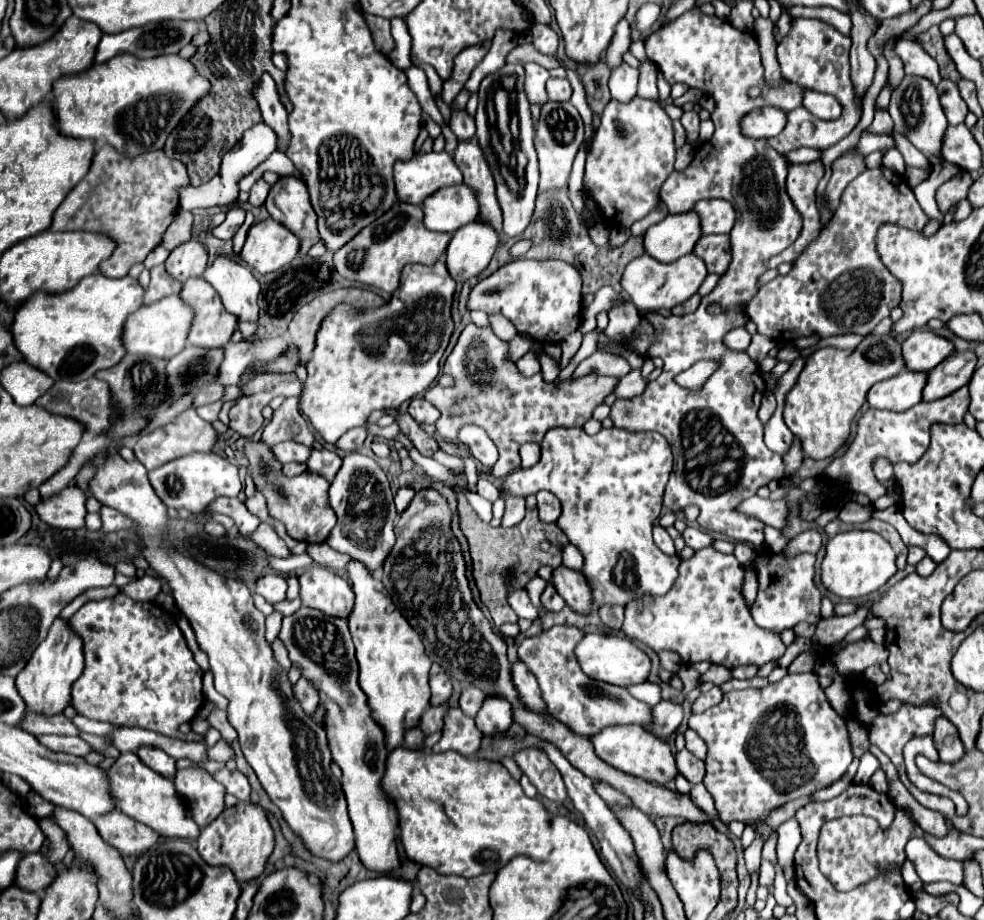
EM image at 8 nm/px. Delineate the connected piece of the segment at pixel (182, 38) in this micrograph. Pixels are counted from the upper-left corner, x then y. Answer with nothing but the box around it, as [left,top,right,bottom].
[96,20,202,62]

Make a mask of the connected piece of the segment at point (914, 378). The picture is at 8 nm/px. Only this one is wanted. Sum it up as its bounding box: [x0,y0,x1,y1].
[868,370,926,410]

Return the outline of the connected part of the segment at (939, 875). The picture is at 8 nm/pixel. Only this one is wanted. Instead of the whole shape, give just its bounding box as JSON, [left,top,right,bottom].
[905,838,962,884]

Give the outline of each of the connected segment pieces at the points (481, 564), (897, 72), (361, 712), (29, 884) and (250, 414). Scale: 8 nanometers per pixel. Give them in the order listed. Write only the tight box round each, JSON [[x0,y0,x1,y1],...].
[[458,496,568,628],[884,38,904,90],[280,606,402,874],[14,852,56,892],[230,392,274,436]]

